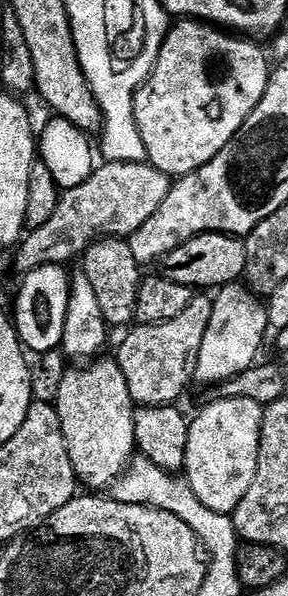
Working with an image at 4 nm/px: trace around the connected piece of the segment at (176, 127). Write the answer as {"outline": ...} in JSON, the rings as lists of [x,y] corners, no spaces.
{"outline":[[[188,18],[174,23],[166,31],[153,70],[147,82],[136,89],[132,103],[133,117],[145,147],[145,155],[153,167],[166,172],[170,178],[186,176],[211,162],[211,158],[215,158],[215,154],[219,154],[219,150],[223,150],[223,146],[235,138],[243,122],[247,122],[255,106],[259,106],[269,85],[271,63],[265,57],[264,50],[249,40],[252,39],[230,34],[208,22]]]}

